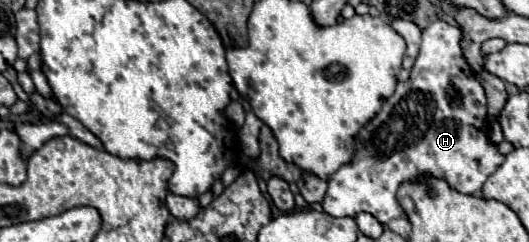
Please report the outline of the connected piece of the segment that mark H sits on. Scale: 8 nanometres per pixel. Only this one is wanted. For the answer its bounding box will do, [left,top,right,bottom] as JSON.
[321,21,505,223]

